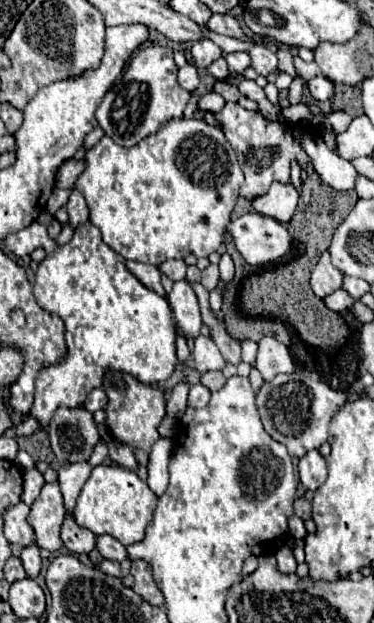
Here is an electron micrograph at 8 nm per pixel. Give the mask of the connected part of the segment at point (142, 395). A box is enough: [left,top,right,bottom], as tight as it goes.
[102,369,166,465]

